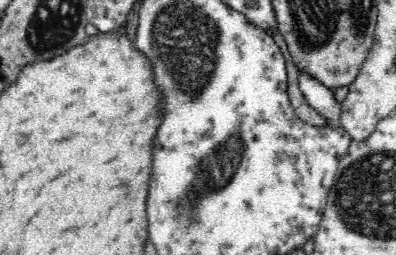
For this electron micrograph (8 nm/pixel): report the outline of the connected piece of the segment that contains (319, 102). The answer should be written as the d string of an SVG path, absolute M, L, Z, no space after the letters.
M300 71L299 87L307 100L307 103L317 111L321 117L325 117L326 126L331 129L340 127L339 115L341 104L333 96L332 89L325 87L319 80L309 76L307 71Z

